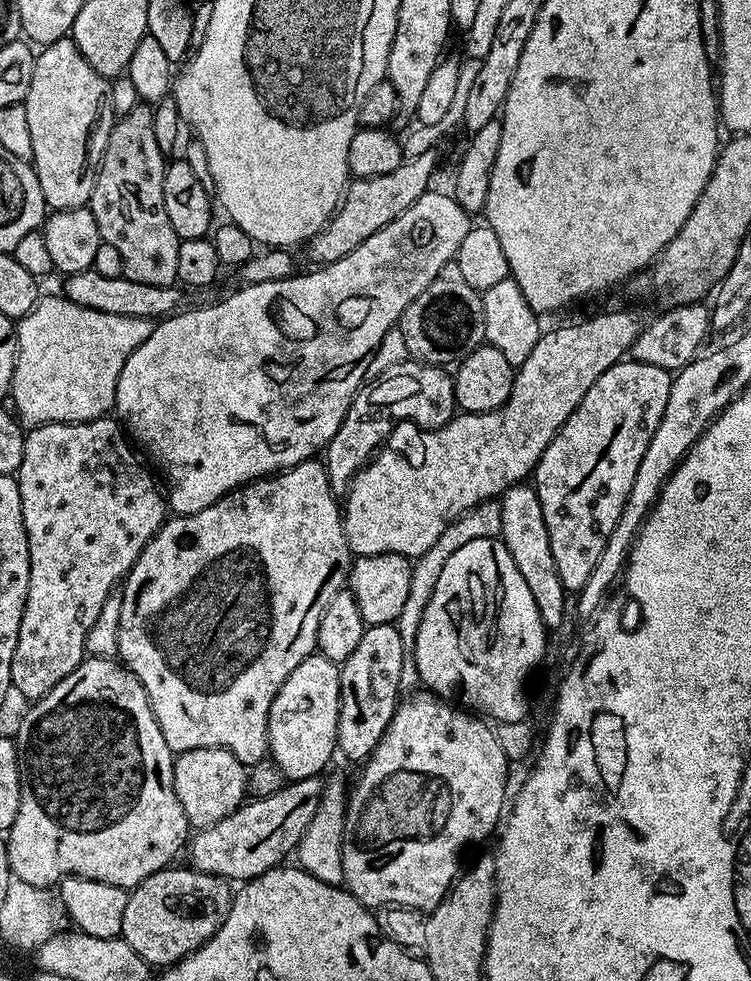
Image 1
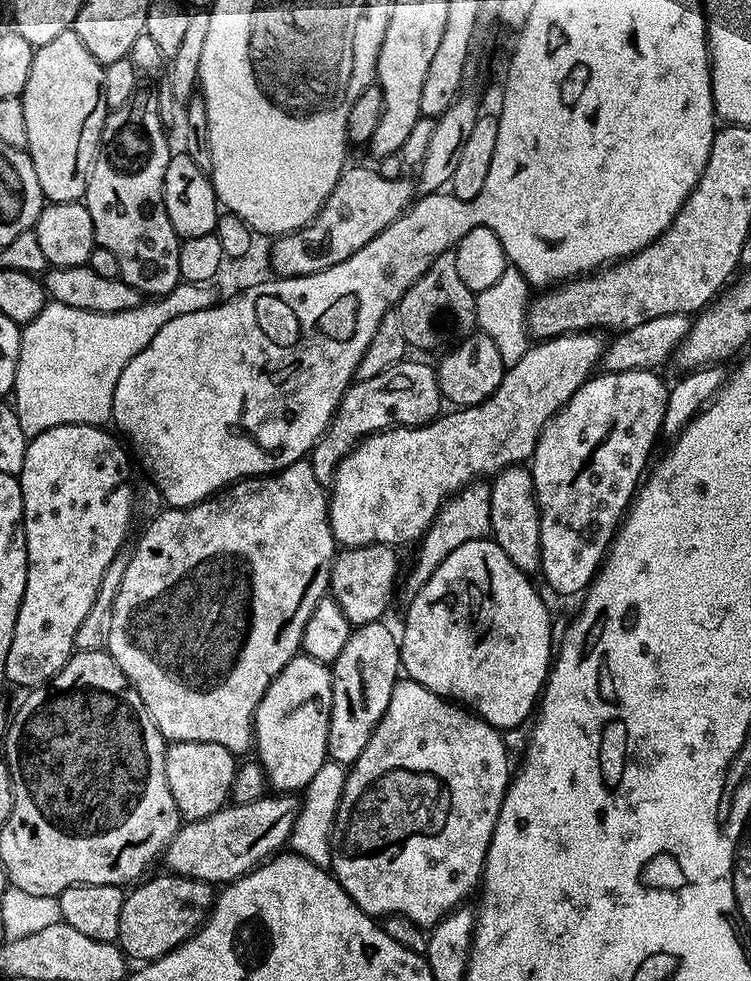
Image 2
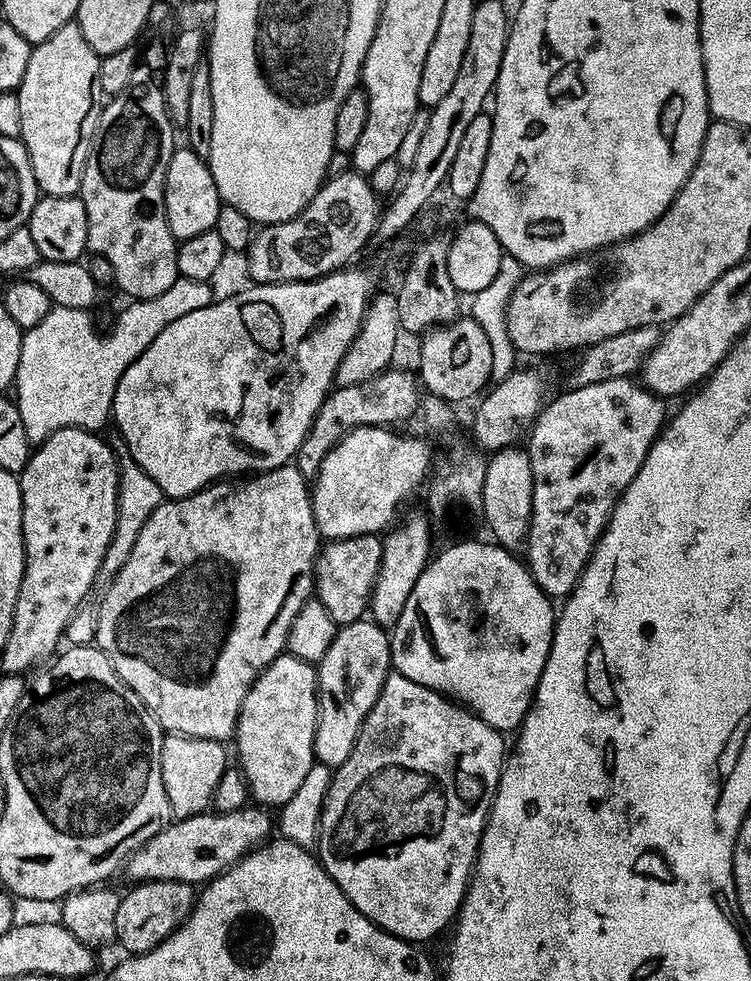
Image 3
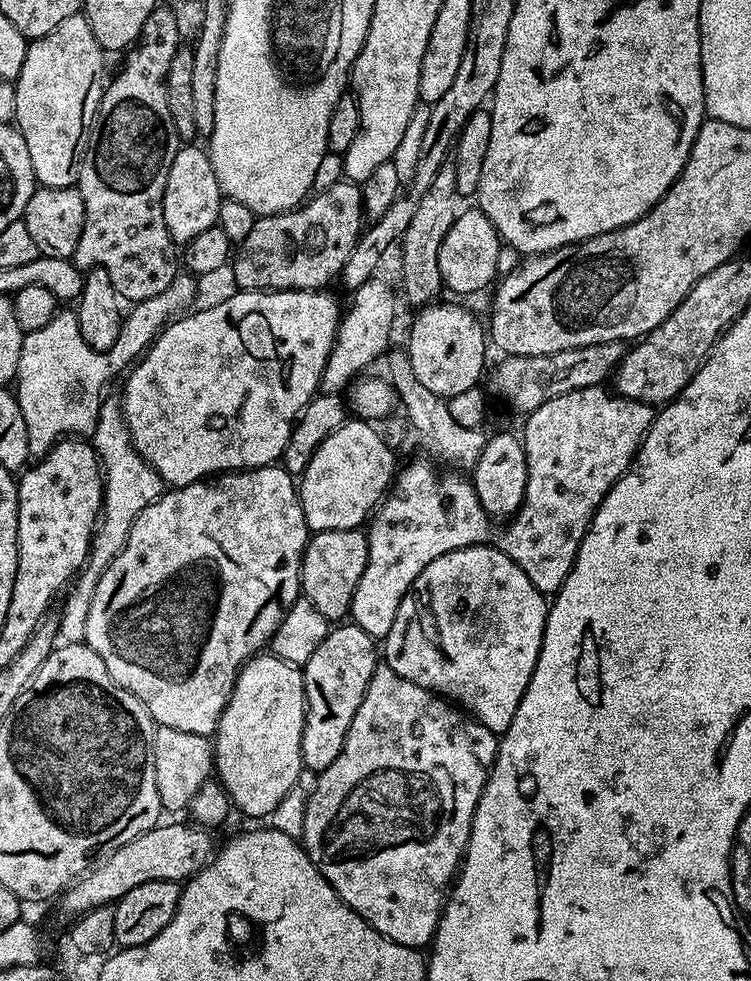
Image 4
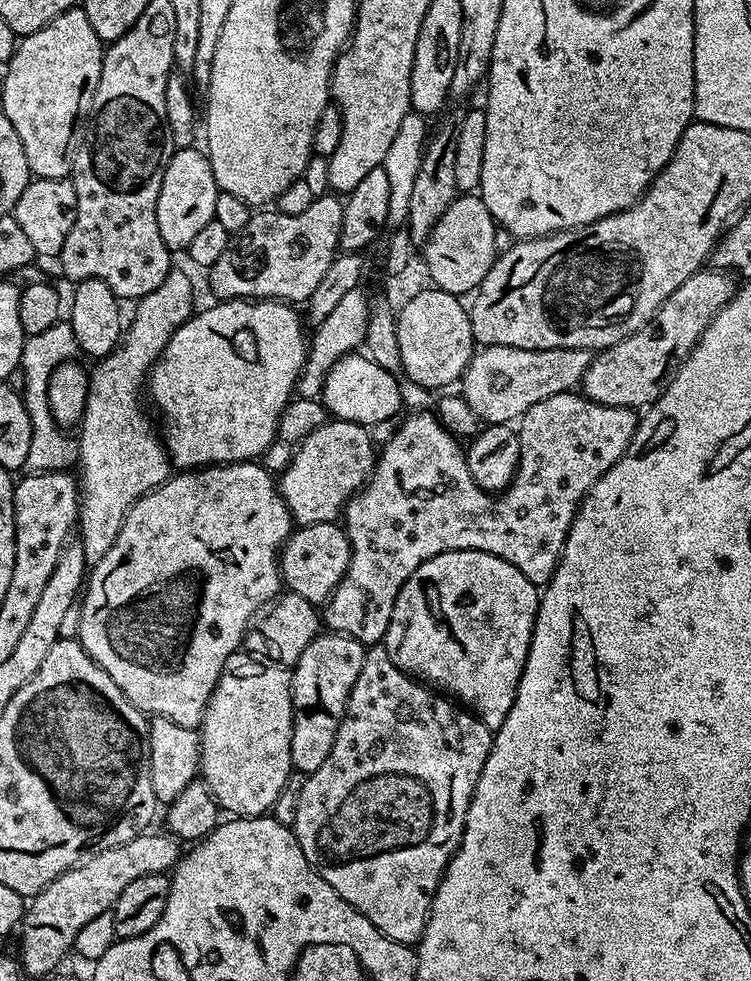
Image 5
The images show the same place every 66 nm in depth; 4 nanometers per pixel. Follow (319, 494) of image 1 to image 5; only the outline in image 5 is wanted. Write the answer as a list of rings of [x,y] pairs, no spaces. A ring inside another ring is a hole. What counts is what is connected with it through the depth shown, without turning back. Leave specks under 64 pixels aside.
[[[263,463],[214,464],[191,470],[180,470],[169,475],[168,479],[158,485],[154,491],[147,492],[142,499],[134,502],[132,509],[124,515],[122,530],[118,530],[118,538],[114,538],[114,546],[110,546],[102,562],[91,565],[90,575],[87,577],[86,587],[78,604],[80,645],[88,651],[90,658],[98,666],[102,666],[102,670],[106,670],[106,674],[110,674],[110,678],[114,678],[114,686],[118,686],[126,694],[126,698],[130,698],[130,702],[137,710],[149,717],[170,718],[170,722],[178,722],[178,726],[199,729],[208,700],[216,689],[220,676],[224,673],[226,660],[245,643],[246,633],[250,628],[248,623],[251,622],[252,615],[264,603],[267,605],[275,601],[281,591],[280,550],[293,531],[294,521],[280,493],[277,477],[266,471]]]

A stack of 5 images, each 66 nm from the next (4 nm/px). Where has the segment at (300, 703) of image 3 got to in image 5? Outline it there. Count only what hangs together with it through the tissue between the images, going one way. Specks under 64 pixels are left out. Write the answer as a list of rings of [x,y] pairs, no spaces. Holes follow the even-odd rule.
[[[244,650],[230,654],[198,731],[199,775],[219,807],[236,818],[271,813],[294,773],[290,758],[291,671],[285,665],[257,658]]]

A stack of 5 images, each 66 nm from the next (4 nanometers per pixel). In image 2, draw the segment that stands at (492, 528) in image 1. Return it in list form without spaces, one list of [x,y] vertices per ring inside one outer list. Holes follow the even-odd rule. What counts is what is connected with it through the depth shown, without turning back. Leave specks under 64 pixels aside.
[[[473,482],[460,489],[455,496],[445,500],[440,513],[434,518],[419,541],[420,549],[416,552],[416,565],[408,572],[408,581],[403,581],[402,592],[408,598],[416,596],[426,582],[430,582],[430,574],[458,550],[458,546],[466,546],[466,542],[482,540],[492,535],[492,522],[490,520],[490,487],[484,482]]]

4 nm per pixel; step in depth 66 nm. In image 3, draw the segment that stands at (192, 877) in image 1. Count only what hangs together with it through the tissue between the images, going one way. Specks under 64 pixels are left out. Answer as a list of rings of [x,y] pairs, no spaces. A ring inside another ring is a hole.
[[[145,880],[132,887],[120,897],[116,938],[119,947],[125,948],[125,953],[139,954],[158,946],[175,928],[183,924],[192,913],[194,888],[182,882],[158,880]]]

